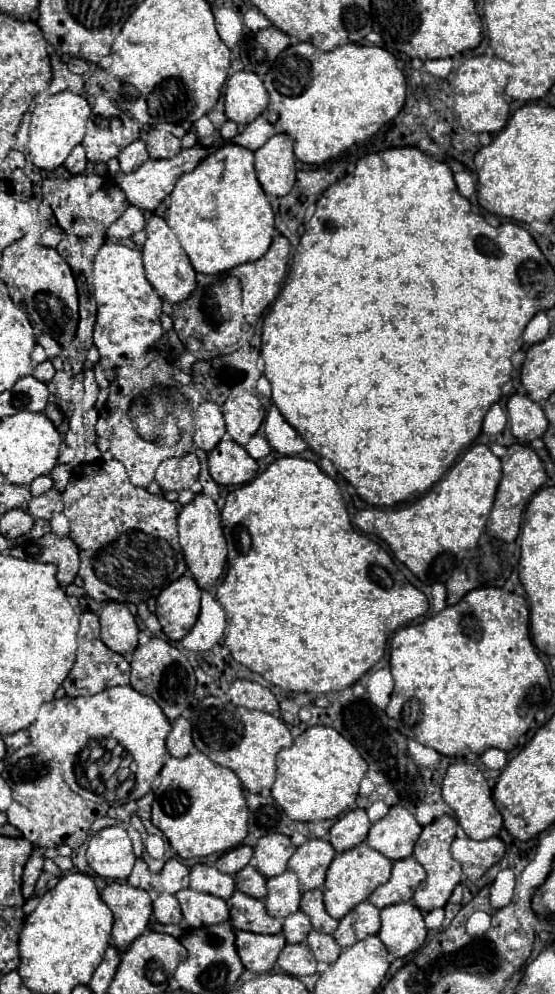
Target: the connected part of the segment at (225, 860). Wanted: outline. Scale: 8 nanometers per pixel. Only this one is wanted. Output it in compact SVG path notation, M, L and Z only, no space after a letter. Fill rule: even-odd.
M237 845L237 847L225 851L219 857L217 863L215 863L215 867L221 869L221 871L225 871L225 873L237 873L245 865L249 865L251 859L253 859L253 847L249 847L249 845Z

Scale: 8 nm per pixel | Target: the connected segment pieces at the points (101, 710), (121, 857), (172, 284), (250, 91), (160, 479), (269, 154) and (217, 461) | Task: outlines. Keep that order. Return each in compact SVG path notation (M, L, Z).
M129 685L109 687L97 695L83 695L83 697L63 697L45 703L39 709L39 717L35 721L37 739L33 743L37 747L47 747L53 753L57 763L73 763L91 739L113 737L130 753L133 761L137 761L137 773L133 773L133 789L131 797L143 797L159 769L163 767L167 755L165 739L171 731L171 723L163 715L161 707L149 697L135 691Z
M113 825L95 833L87 843L87 861L101 877L127 879L133 865L133 843L125 829Z
M153 215L147 221L147 241L143 245L143 267L145 267L145 275L147 275L149 283L153 285L153 289L159 293L161 299L165 299L169 303L187 299L189 293L195 289L197 273L195 273L189 257L185 255L183 247L179 245L175 231L167 225L167 221L163 217Z
M237 71L229 75L225 89L225 113L239 125L255 121L269 105L269 93L253 71Z
M193 453L183 457L165 459L155 473L155 483L163 491L183 491L189 489L199 475L199 461Z
M275 133L261 149L255 151L255 169L263 189L269 195L287 195L297 181L293 137Z
M231 437L221 439L209 451L209 473L219 485L247 483L257 475L257 461Z

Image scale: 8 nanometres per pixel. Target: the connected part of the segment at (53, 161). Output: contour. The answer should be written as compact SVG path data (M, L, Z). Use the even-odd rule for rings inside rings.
M71 91L45 93L31 113L31 131L29 131L31 161L45 171L53 171L59 165L63 165L71 149L83 141L89 115L91 115L91 107L87 105L85 97L75 95Z

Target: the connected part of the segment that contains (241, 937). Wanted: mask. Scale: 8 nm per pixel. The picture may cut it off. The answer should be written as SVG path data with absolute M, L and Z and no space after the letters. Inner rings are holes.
M237 931L237 953L243 961L243 965L251 971L271 971L277 963L279 951L285 945L283 933L265 935L265 933L249 933L249 931Z

